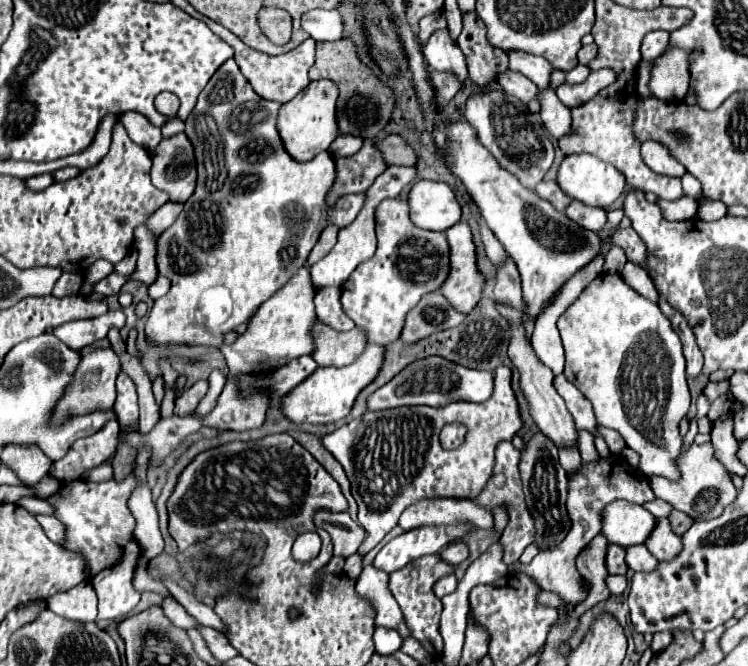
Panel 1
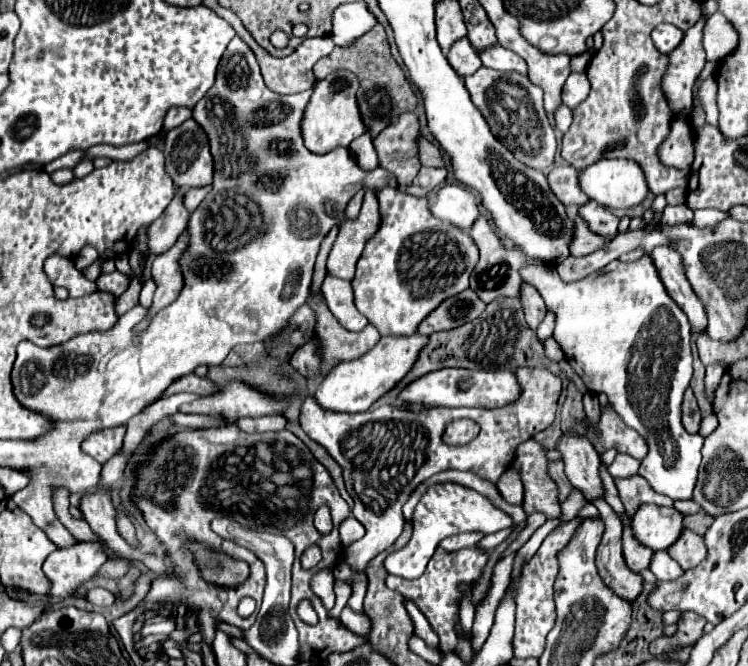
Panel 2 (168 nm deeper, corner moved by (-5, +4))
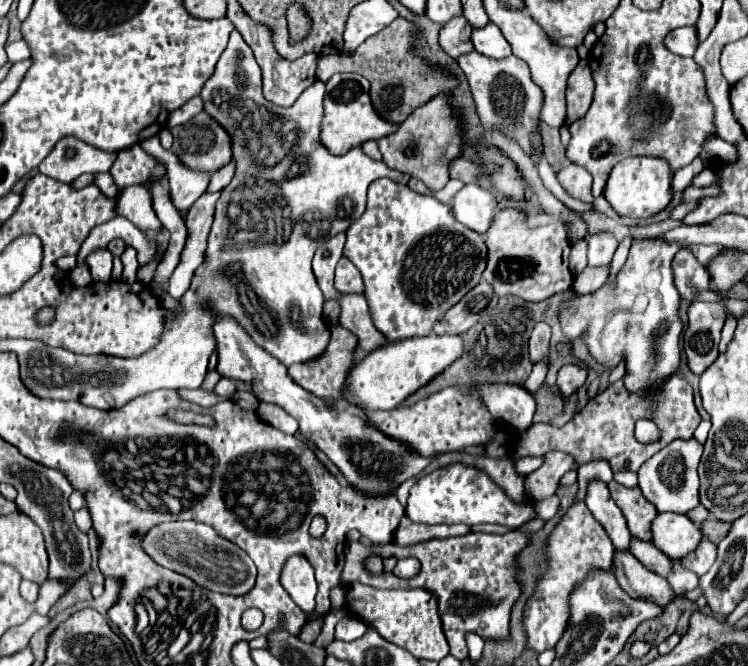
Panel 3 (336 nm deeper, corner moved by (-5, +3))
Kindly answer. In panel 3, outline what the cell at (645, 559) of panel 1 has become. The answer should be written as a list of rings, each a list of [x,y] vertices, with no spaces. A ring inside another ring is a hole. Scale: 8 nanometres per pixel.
[[[671,560],[671,570],[667,574],[667,582],[675,594],[683,594],[683,592],[697,588],[697,580],[699,578],[693,572],[685,570],[677,560]]]

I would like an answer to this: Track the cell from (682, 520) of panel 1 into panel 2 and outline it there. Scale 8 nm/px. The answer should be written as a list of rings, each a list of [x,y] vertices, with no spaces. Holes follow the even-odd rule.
[[[699,511],[695,515],[687,515],[685,517],[685,527],[691,529],[691,531],[695,531],[697,535],[705,535],[709,523],[713,523],[713,517],[707,515],[705,511]]]

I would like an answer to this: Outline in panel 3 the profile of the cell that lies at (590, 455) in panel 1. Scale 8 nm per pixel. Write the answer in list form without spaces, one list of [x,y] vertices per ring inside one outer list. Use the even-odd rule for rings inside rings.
[[[625,550],[615,552],[612,572],[619,586],[631,598],[649,600],[663,606],[675,596],[667,580],[649,572],[635,556],[631,556],[631,552],[625,552]]]

